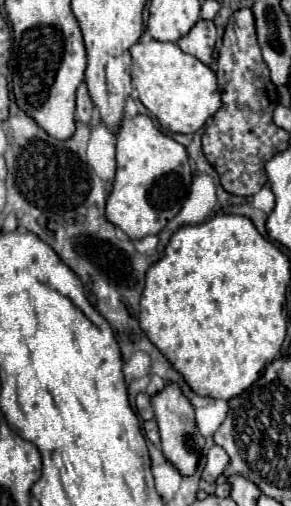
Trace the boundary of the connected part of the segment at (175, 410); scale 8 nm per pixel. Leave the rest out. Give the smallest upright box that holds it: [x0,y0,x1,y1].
[150,382,204,476]

